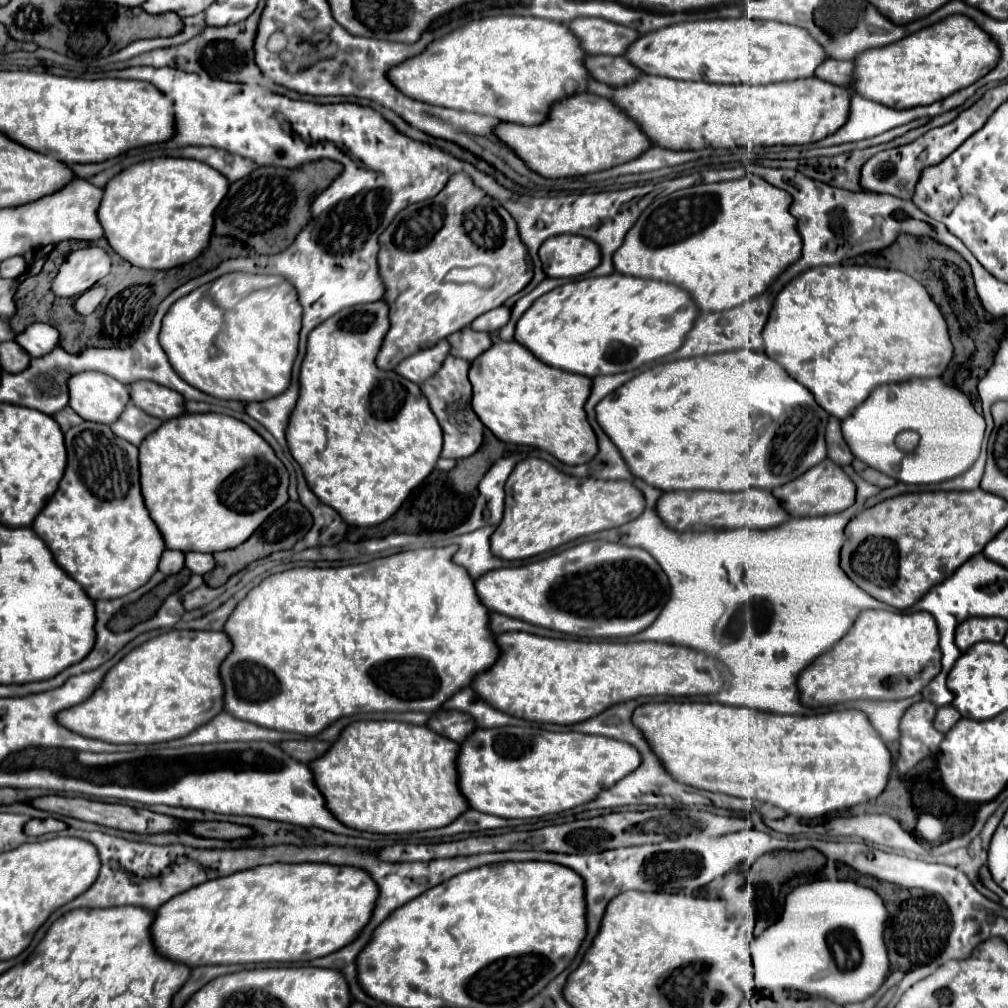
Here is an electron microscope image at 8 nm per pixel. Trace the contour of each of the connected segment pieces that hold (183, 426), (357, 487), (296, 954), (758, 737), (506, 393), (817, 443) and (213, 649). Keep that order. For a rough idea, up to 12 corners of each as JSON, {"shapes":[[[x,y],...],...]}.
{"shapes":[[[184,414],[140,450],[144,504],[180,552],[242,544],[288,502],[268,442]],[[384,300],[308,336],[288,448],[350,526],[434,470],[420,388],[374,364]],[[268,864],[154,912],[190,968],[306,962],[372,916],[368,872]],[[638,706],[672,778],[798,818],[876,798],[860,710]],[[496,342],[468,370],[502,442],[564,464],[598,452],[586,376]],[[752,350],[656,364],[600,400],[662,492],[774,490],[828,414]],[[170,630],[56,720],[110,744],[222,712],[224,632]]]}

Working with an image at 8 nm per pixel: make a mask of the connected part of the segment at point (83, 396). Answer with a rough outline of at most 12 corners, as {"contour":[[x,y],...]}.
{"contour":[[108,374],[68,380],[68,406],[84,420],[112,424],[128,386]]}

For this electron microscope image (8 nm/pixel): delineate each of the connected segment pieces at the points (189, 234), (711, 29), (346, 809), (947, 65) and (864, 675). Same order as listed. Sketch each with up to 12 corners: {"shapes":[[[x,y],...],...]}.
{"shapes":[[[196,160],[136,162],[104,188],[118,256],[168,270],[208,246],[230,182]],[[678,22],[624,54],[644,74],[718,84],[808,78],[822,46],[792,24]],[[358,720],[310,762],[326,808],[378,834],[468,808],[458,744]],[[954,14],[858,54],[852,92],[894,110],[944,100],[996,66]],[[862,610],[804,706],[902,700],[940,672],[928,612]]]}

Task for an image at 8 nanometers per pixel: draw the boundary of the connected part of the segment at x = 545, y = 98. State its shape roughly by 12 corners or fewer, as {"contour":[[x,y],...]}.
{"contour":[[492,16],[394,66],[432,106],[540,124],[586,90],[562,22]]}

